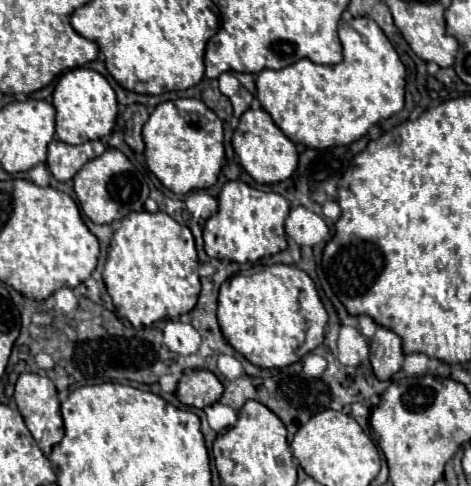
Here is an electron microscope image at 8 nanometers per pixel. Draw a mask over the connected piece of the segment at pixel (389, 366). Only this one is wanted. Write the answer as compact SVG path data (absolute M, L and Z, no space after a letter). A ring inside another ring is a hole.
M377 327L377 333L371 339L371 365L379 381L387 381L401 371L405 357L401 343L401 337L391 329Z

